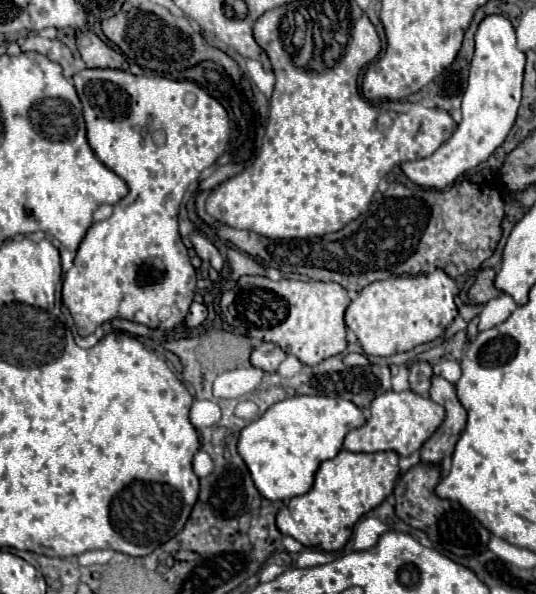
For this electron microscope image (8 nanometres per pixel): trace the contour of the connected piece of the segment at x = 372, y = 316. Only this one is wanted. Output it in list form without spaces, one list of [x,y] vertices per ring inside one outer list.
[[[444,270],[412,278],[396,276],[366,286],[348,306],[344,320],[348,330],[358,336],[368,356],[392,356],[442,336],[446,326],[458,316],[454,304],[458,292],[456,282]]]

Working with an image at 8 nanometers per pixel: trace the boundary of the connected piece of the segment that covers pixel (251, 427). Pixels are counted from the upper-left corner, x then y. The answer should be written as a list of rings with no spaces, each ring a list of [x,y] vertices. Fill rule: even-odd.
[[[294,396],[276,402],[258,420],[250,422],[240,432],[238,452],[248,464],[250,476],[264,498],[290,500],[312,488],[318,466],[340,452],[344,436],[350,430],[364,424],[364,412],[348,400],[328,396]]]

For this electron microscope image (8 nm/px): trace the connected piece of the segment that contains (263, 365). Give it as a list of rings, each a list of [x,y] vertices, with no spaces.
[[[264,342],[262,346],[254,348],[254,352],[250,356],[250,362],[252,362],[252,366],[256,366],[264,372],[276,372],[278,366],[286,360],[286,356],[288,354],[280,346],[276,346],[272,342]]]

